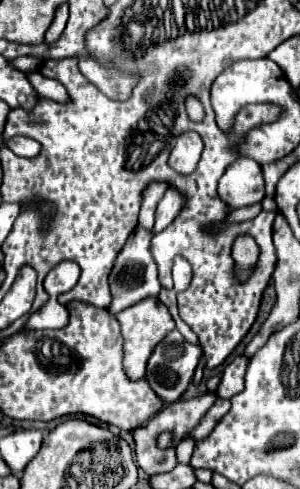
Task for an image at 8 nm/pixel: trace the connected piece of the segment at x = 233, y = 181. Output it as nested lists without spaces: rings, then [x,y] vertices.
[[[237,160],[233,162],[225,176],[219,180],[219,198],[231,208],[243,208],[253,206],[261,202],[265,196],[265,182],[261,166],[251,160]]]

